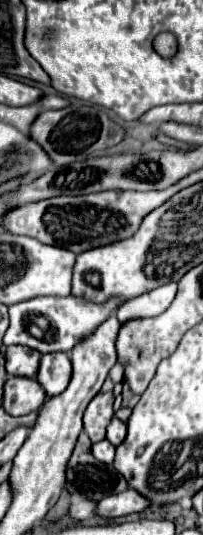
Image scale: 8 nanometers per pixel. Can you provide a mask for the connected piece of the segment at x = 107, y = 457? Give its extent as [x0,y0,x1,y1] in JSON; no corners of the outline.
[92,439,116,463]

